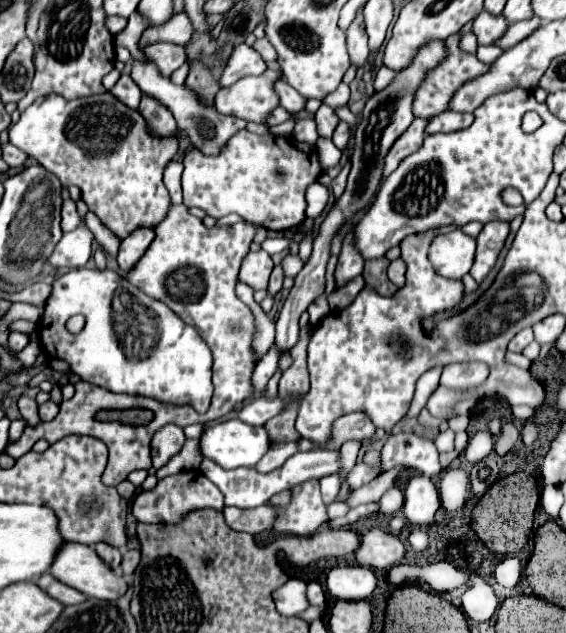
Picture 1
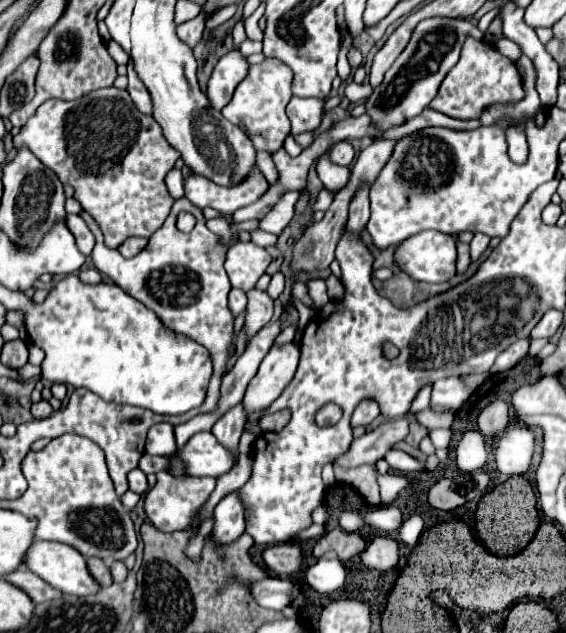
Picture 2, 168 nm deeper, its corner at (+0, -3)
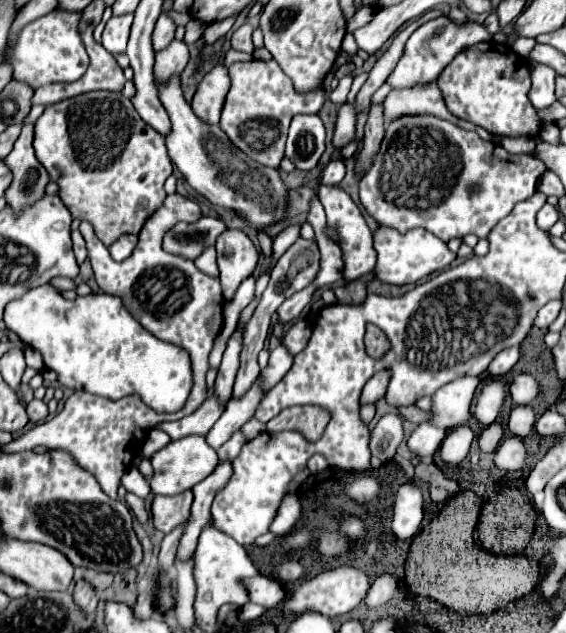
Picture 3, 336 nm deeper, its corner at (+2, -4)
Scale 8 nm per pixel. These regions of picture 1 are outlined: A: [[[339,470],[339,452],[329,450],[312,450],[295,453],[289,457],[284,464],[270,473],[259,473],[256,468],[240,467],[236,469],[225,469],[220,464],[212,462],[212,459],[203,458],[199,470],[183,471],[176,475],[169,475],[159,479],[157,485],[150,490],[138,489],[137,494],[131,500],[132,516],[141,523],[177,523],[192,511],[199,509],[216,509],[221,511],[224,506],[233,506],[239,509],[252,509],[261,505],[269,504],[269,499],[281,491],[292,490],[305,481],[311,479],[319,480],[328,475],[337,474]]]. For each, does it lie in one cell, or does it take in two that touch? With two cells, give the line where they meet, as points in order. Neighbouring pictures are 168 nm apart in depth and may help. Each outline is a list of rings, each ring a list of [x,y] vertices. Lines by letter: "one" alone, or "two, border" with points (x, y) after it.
A: two, border (199, 470), (219, 490), (225, 505)

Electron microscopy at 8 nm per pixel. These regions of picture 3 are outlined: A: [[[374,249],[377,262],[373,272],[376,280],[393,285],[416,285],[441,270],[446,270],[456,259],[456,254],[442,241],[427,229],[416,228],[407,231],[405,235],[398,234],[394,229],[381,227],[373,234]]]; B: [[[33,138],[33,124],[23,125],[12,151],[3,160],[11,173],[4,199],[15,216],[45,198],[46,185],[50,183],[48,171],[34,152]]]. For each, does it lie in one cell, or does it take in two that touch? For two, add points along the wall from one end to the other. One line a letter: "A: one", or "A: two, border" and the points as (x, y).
A: one
B: one

